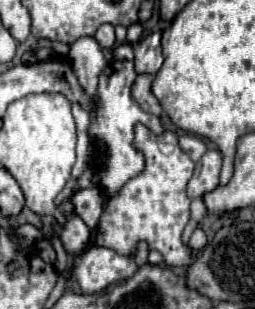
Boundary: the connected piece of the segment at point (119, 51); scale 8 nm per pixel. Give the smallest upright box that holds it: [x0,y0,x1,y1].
[113,43,133,61]

